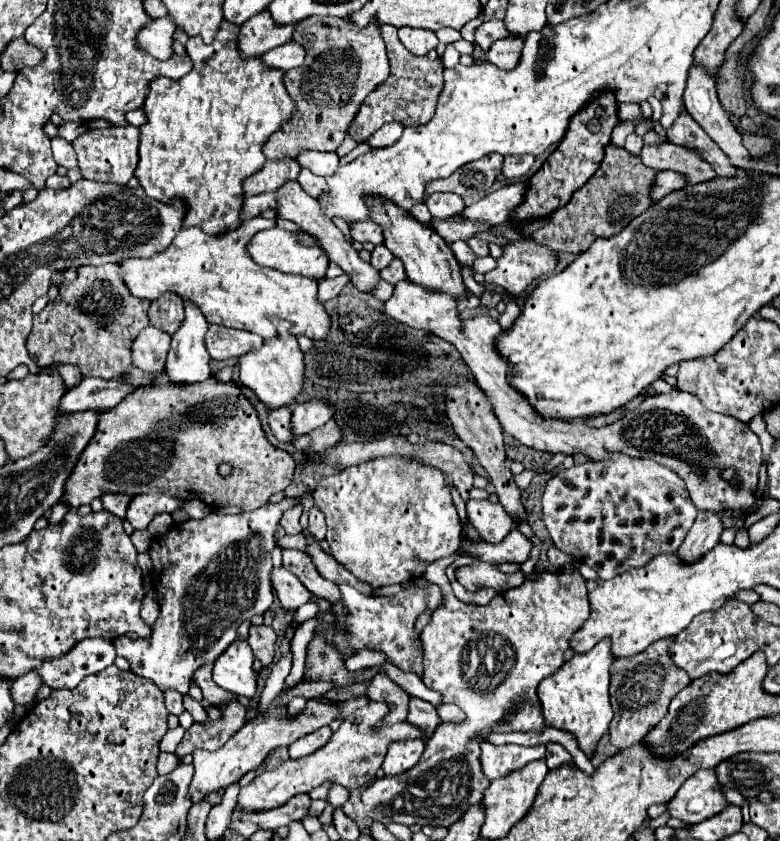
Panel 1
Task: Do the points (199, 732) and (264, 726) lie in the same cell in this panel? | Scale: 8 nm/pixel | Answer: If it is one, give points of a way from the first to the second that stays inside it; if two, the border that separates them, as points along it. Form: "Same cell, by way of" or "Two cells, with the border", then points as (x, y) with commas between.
Two cells, with the border (192, 754), (196, 749), (217, 751), (230, 740), (232, 735), (235, 735), (245, 725), (249, 717)

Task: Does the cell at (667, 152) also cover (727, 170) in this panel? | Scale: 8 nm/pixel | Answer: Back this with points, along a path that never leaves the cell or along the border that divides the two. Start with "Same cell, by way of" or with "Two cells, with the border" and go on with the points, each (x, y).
Two cells, with the border (666, 139), (701, 155), (702, 159), (712, 166), (717, 176)

